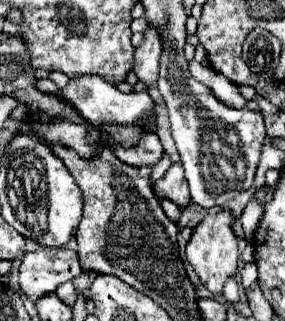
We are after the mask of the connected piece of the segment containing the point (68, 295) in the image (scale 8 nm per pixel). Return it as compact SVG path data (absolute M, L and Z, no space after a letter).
M67 281L67 283L59 285L55 293L57 293L57 297L59 297L63 303L67 303L67 305L73 305L73 303L75 303L75 299L77 299L77 291L75 291L75 287L73 287L73 283L71 283L71 281Z

